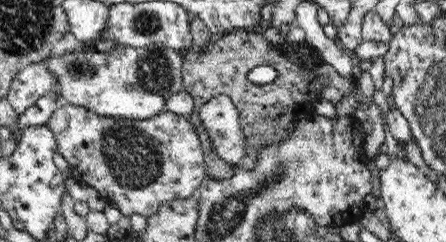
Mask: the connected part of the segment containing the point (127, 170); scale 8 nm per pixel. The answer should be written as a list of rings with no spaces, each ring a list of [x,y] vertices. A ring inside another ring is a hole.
[[[63,103],[50,117],[47,126],[53,130],[58,153],[66,159],[84,185],[97,190],[104,201],[117,206],[123,216],[141,215],[149,218],[166,202],[196,195],[207,175],[207,164],[200,137],[186,116],[166,109],[150,119],[101,117],[80,105]]]

